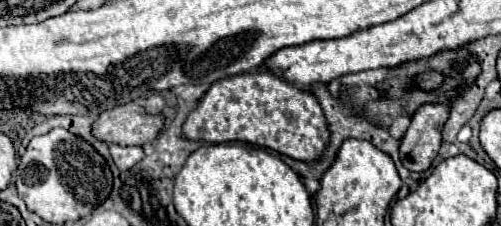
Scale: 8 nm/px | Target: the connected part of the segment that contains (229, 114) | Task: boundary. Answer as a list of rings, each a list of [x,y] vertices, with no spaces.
[[[267,71],[239,73],[237,77],[213,83],[199,101],[197,109],[189,113],[183,125],[183,135],[187,139],[201,139],[209,143],[245,141],[299,161],[319,159],[329,141],[327,121],[317,99],[311,93],[305,97],[303,89],[289,85]]]

